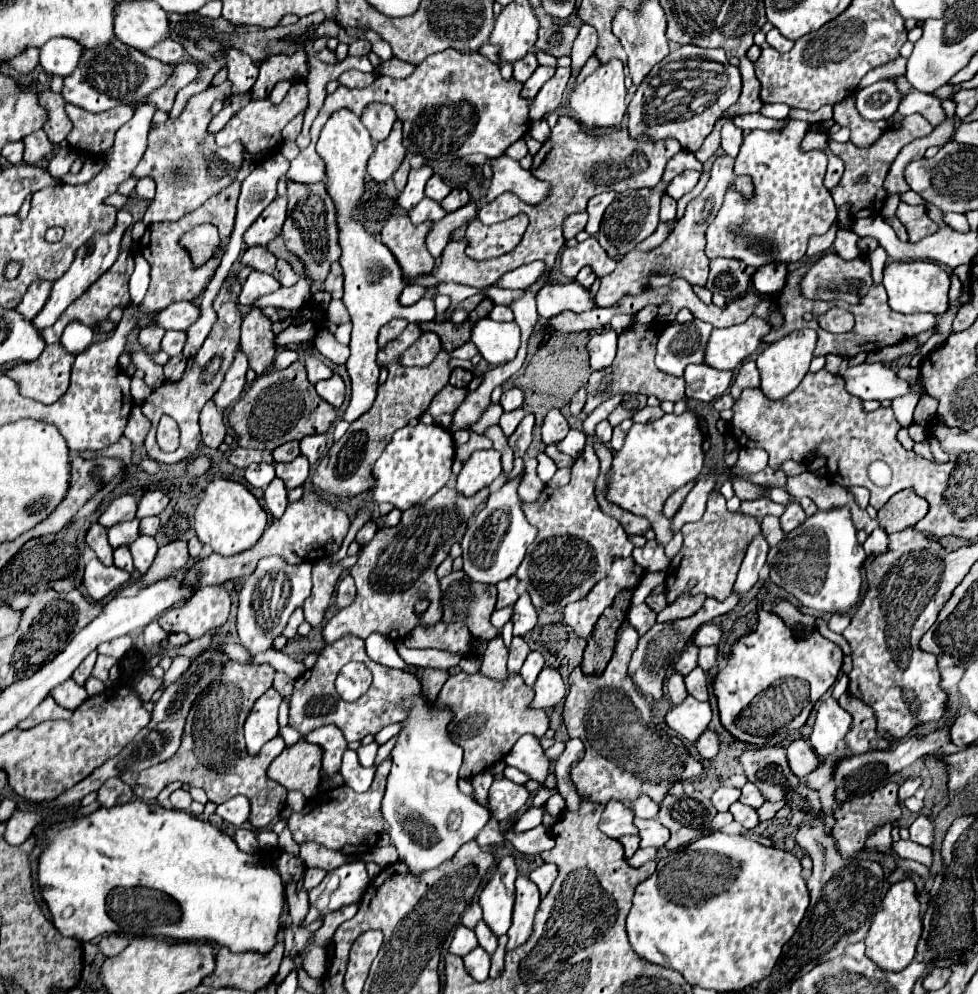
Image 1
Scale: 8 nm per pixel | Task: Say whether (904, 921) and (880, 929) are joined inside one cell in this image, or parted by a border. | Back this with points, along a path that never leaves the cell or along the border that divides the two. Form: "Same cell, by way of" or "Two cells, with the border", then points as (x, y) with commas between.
Same cell, by way of (903, 920), (890, 923)

